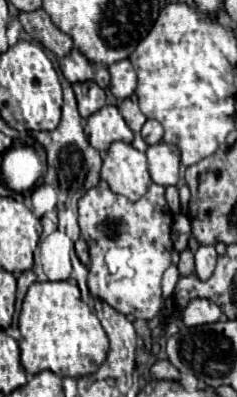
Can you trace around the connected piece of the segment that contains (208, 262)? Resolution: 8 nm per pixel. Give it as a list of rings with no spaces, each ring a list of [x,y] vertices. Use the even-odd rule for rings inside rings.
[[[201,245],[195,253],[195,267],[197,267],[197,277],[199,279],[209,279],[209,275],[215,269],[215,261],[217,261],[217,251],[213,245]]]

